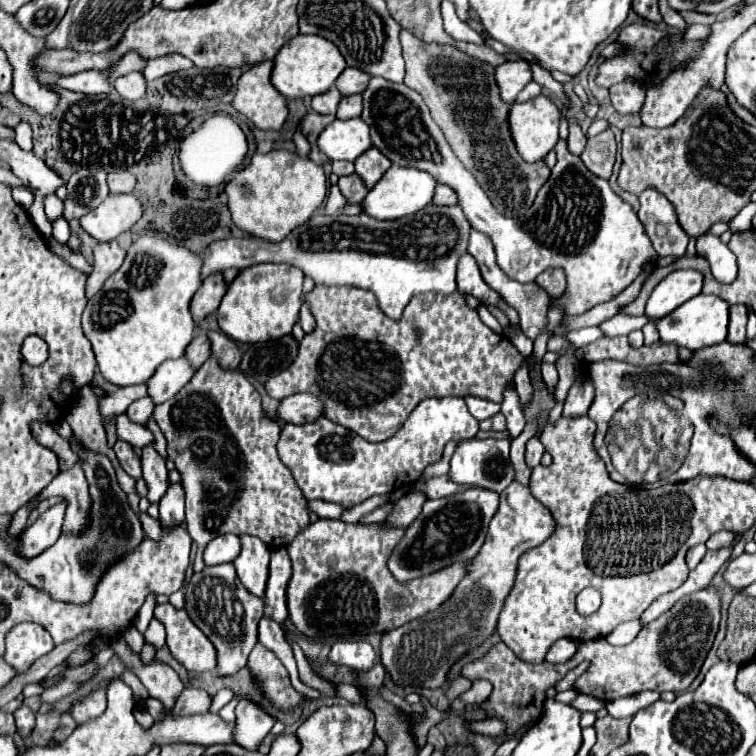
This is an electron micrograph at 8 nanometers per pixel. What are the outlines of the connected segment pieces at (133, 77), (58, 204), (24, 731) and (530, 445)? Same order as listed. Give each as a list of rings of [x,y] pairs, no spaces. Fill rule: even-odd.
[[[133,71],[133,73],[127,73],[127,75],[119,77],[119,79],[115,79],[115,89],[123,99],[137,101],[137,99],[141,99],[145,95],[147,83],[145,83],[143,73]]]
[[[47,195],[47,199],[45,199],[45,211],[47,211],[49,223],[61,219],[63,217],[63,201],[57,195]]]
[[[22,704],[21,709],[15,713],[15,721],[17,721],[17,733],[21,737],[30,735],[35,726],[35,720],[35,713],[27,706]]]
[[[538,437],[531,438],[526,444],[525,461],[529,467],[534,468],[541,463],[546,449]]]

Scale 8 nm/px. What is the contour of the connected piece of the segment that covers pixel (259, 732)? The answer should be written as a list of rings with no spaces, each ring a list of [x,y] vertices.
[[[239,701],[239,705],[235,707],[235,715],[237,719],[233,729],[233,743],[249,751],[255,751],[275,725],[275,719],[251,701]]]

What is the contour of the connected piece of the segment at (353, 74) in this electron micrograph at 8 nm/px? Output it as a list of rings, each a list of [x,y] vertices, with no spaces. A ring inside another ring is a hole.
[[[347,67],[341,77],[337,79],[337,89],[341,91],[341,95],[355,95],[355,93],[363,93],[367,83],[369,83],[371,75],[361,71],[361,69],[353,69],[353,67]]]

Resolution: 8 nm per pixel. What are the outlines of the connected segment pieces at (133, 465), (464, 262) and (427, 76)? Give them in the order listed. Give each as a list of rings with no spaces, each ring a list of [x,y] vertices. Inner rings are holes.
[[[119,439],[119,441],[113,445],[113,451],[115,451],[121,467],[123,467],[133,479],[141,479],[141,477],[143,477],[143,475],[141,475],[141,459],[139,459],[139,455],[135,455],[135,451],[133,451],[133,447],[131,447],[129,443],[125,443],[125,441]]]
[[[467,253],[461,257],[459,267],[457,267],[457,287],[461,293],[465,295],[473,295],[475,299],[479,299],[485,305],[495,305],[499,307],[507,317],[509,317],[509,325],[511,327],[519,327],[519,319],[517,319],[517,311],[513,311],[513,307],[509,307],[507,303],[503,303],[501,295],[497,295],[497,291],[493,291],[481,277],[479,267],[475,263],[475,259]]]
[[[405,29],[401,31],[401,47],[407,69],[403,81],[425,99],[453,153],[473,173],[477,183],[485,187],[485,193],[501,215],[523,215],[533,205],[537,191],[549,179],[551,171],[545,161],[525,163],[525,159],[517,155],[507,123],[509,107],[513,103],[505,103],[499,97],[495,67],[481,63],[455,47],[425,43]]]

